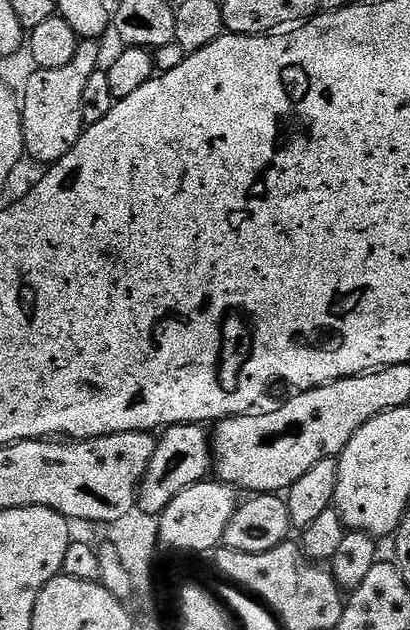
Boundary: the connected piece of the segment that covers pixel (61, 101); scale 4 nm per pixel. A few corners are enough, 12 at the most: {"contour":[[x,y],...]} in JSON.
{"contour":[[84,39],[21,94],[28,160],[59,163],[83,136],[81,96],[100,66]]}

